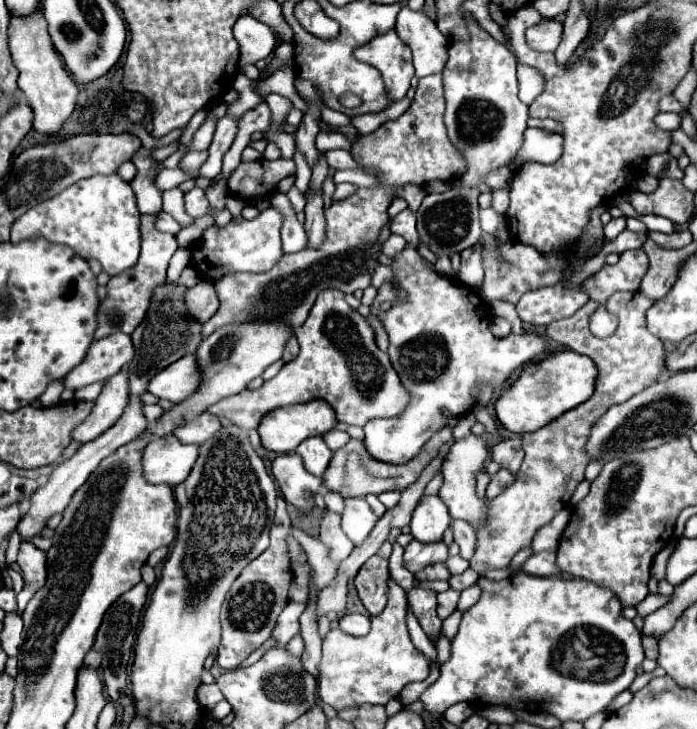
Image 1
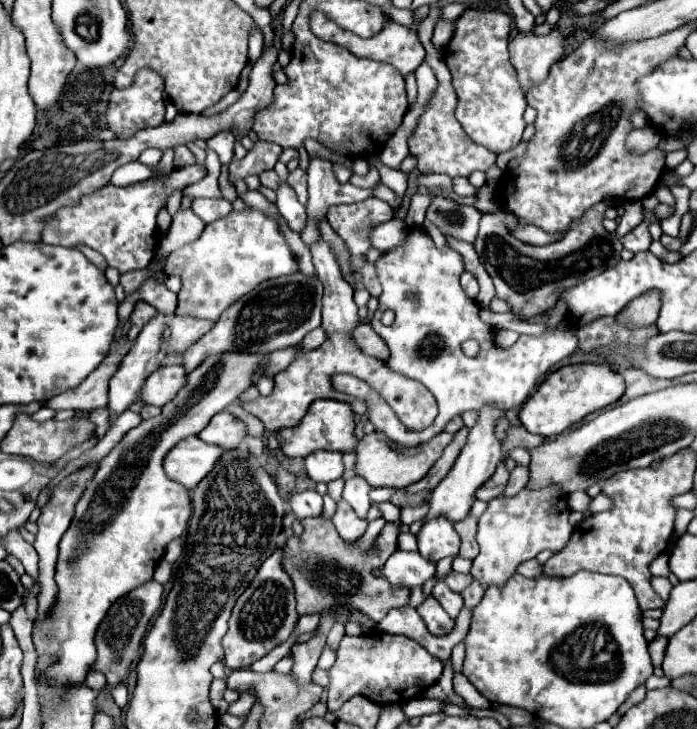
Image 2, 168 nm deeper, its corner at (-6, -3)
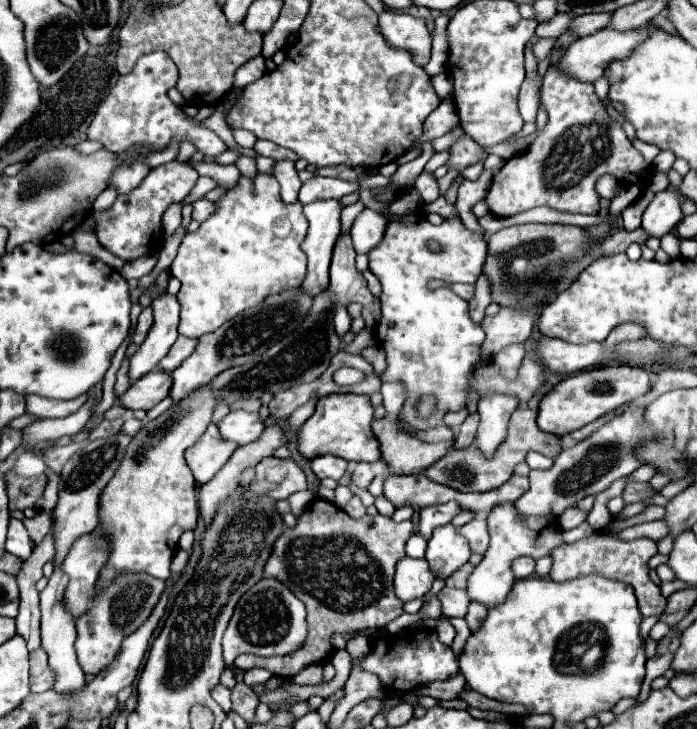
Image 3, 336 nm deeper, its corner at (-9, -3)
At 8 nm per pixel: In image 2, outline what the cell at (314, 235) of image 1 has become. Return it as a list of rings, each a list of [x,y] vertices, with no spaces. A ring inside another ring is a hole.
[[[316,240],[310,246],[312,252],[312,264],[316,268],[316,274],[320,276],[322,284],[324,284],[324,300],[322,300],[322,328],[326,330],[328,338],[324,340],[322,346],[318,346],[312,352],[306,352],[302,356],[298,356],[286,370],[276,374],[276,384],[274,384],[274,392],[270,396],[258,396],[252,402],[244,402],[240,404],[246,412],[254,414],[268,432],[280,430],[284,426],[296,426],[302,416],[306,414],[308,406],[314,400],[320,398],[332,398],[332,400],[340,400],[340,402],[348,402],[352,404],[352,412],[356,416],[364,416],[366,414],[366,402],[364,400],[348,400],[346,394],[336,392],[332,386],[332,376],[336,374],[350,374],[356,376],[364,382],[368,382],[370,388],[374,388],[384,400],[386,404],[394,410],[394,414],[410,428],[410,430],[422,430],[428,424],[432,424],[432,420],[438,414],[436,408],[436,400],[434,396],[418,382],[412,380],[408,376],[402,376],[400,372],[394,372],[386,366],[386,362],[368,356],[364,352],[360,352],[360,348],[356,348],[356,342],[352,340],[352,330],[360,324],[360,316],[358,316],[358,308],[352,300],[352,286],[344,280],[340,266],[338,266],[338,258],[332,252],[332,246],[326,240]]]

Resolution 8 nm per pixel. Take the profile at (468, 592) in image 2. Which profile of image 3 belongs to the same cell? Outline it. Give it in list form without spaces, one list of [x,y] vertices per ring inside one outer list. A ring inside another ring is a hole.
[[[469,604],[465,620],[467,620],[467,624],[469,624],[471,630],[477,630],[483,624],[485,616],[487,616],[487,608],[483,608],[481,604]]]

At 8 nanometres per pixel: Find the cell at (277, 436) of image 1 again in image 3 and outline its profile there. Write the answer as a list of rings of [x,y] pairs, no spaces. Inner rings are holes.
[[[331,394],[319,398],[315,414],[299,430],[299,452],[309,460],[323,454],[333,454],[353,462],[377,462],[381,456],[381,448],[371,430],[373,412],[375,410],[369,396]]]

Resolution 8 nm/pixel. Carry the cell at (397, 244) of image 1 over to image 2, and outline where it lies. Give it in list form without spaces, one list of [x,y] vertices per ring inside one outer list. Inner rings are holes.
[[[394,218],[392,222],[380,224],[378,228],[374,228],[374,232],[372,232],[372,246],[382,250],[382,252],[388,252],[392,248],[402,246],[404,240],[406,240],[406,234],[408,234],[406,222]]]

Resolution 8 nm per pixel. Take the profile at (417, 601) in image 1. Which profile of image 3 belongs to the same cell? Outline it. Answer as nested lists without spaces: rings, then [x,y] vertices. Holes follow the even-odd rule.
[[[441,616],[441,620],[439,620],[439,624],[437,624],[435,632],[439,634],[439,640],[441,640],[443,644],[447,644],[447,646],[451,646],[451,644],[453,644],[453,638],[455,638],[455,628],[449,624],[449,620],[447,620],[445,616]]]

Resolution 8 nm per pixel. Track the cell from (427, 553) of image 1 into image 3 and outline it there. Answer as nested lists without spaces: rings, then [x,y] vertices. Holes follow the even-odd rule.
[[[403,558],[397,564],[395,572],[395,594],[403,602],[411,602],[415,598],[423,598],[433,584],[435,576],[427,566],[427,560]]]

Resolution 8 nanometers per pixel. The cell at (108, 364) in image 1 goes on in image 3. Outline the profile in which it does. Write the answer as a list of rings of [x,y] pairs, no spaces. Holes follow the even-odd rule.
[[[37,394],[25,396],[25,414],[31,414],[35,418],[63,418],[73,414],[83,406],[85,396],[79,396],[75,400],[55,400],[55,398],[43,398]]]

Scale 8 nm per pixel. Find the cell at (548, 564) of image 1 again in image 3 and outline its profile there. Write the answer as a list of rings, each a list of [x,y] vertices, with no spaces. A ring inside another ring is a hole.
[[[529,556],[515,558],[513,564],[511,564],[511,570],[513,570],[513,574],[515,574],[517,580],[529,578],[529,576],[533,576],[533,572],[535,572],[535,560],[529,558]]]

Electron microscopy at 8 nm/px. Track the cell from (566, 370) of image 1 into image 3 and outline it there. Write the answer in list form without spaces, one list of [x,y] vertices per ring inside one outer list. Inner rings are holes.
[[[617,364],[617,366],[603,366],[595,370],[583,370],[573,376],[567,376],[563,382],[559,382],[549,394],[539,404],[539,416],[537,424],[541,430],[563,436],[573,430],[579,430],[603,414],[637,400],[639,396],[647,394],[653,386],[653,370],[651,368],[641,368],[641,366],[627,366],[627,364]]]

